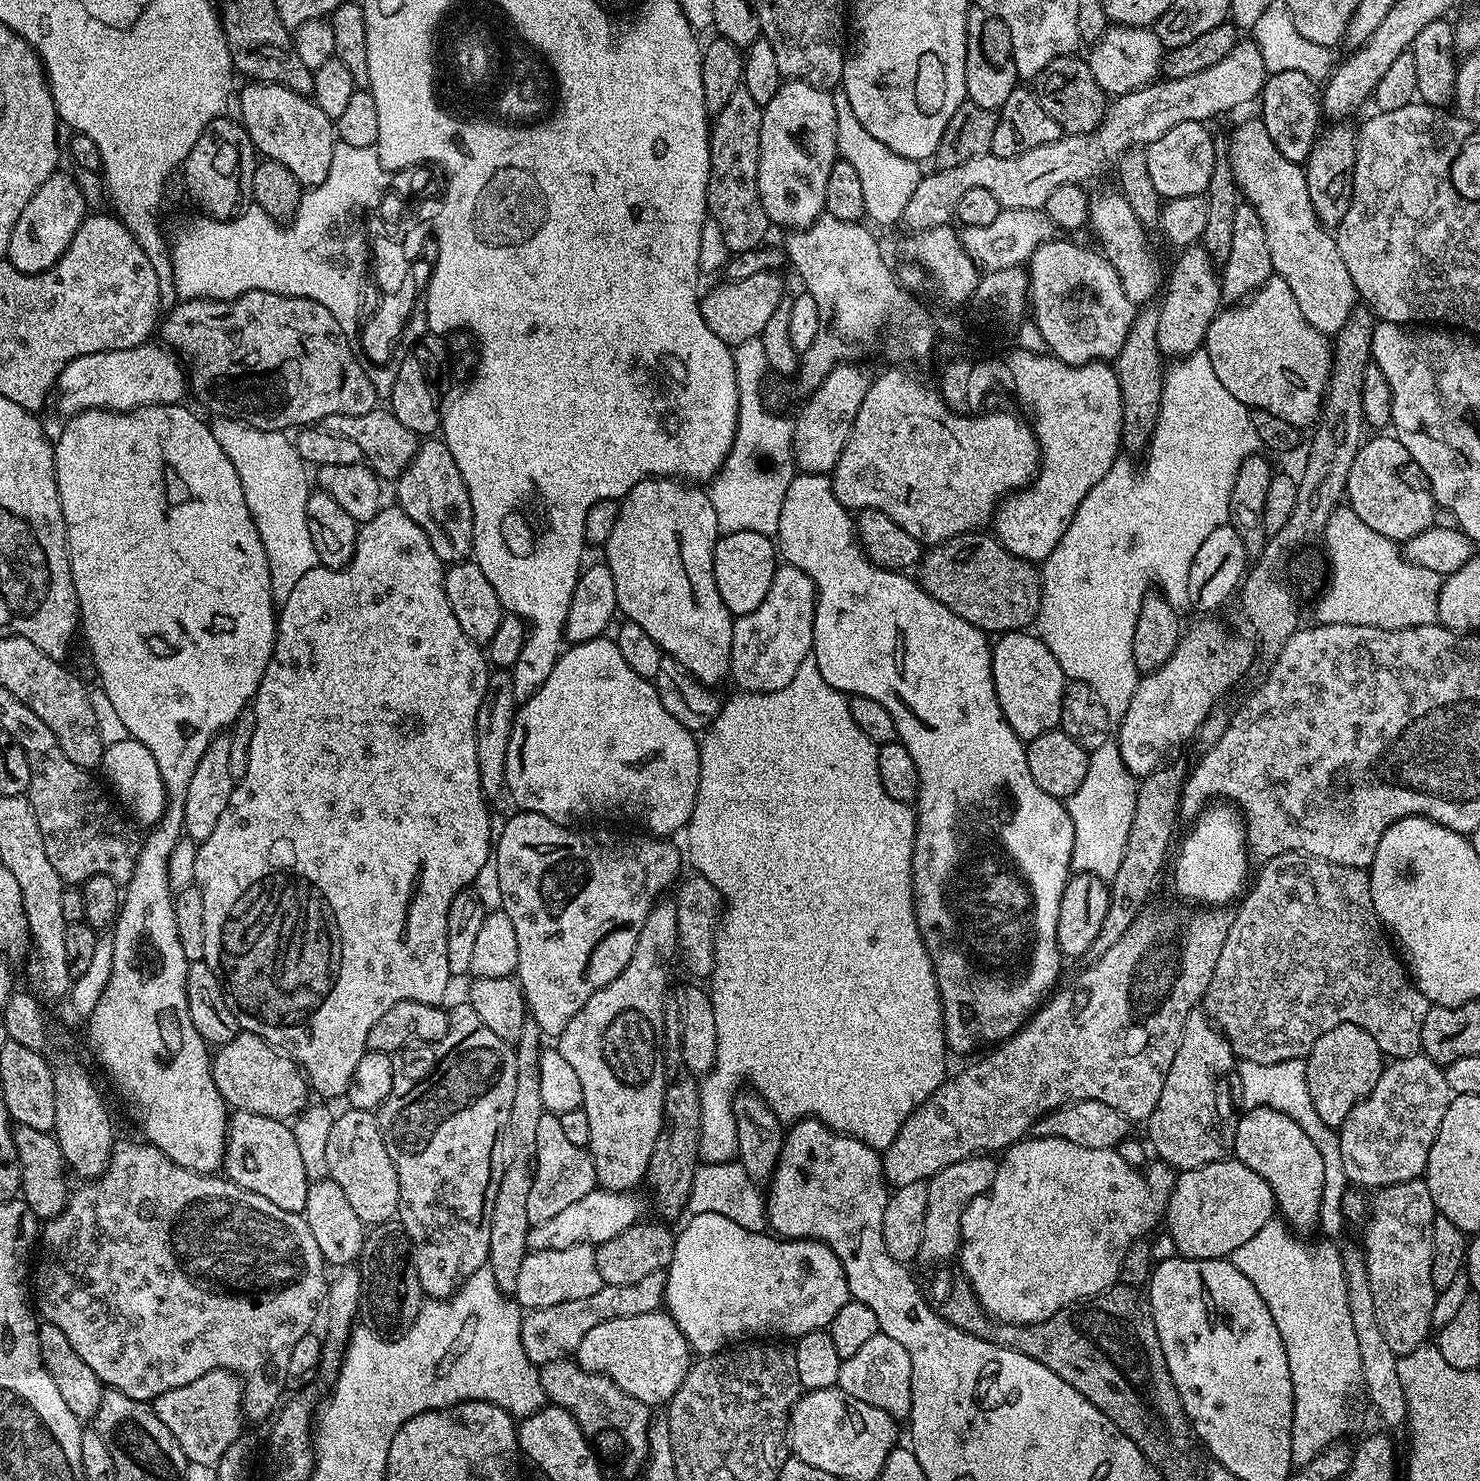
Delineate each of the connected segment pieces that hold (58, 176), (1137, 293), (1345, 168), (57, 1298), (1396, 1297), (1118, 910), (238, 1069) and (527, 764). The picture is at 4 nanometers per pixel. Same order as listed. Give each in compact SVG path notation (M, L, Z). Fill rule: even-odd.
M57 170L53 176L46 178L46 182L42 182L42 186L38 186L38 190L34 190L34 198L30 198L22 214L18 214L18 222L14 222L14 230L10 234L6 257L8 263L26 274L50 270L50 266L54 266L54 262L58 262L58 258L66 254L89 208L77 177L67 176L64 170Z
M1119 194L1104 196L1100 204L1089 203L1088 219L1090 228L1096 231L1096 236L1100 239L1099 251L1114 266L1126 298L1130 298L1137 306L1147 305L1151 301L1148 299L1161 291L1162 272L1160 276L1159 262L1154 257L1148 256L1148 240L1144 237L1146 230L1140 225L1138 218L1134 218L1130 202L1126 202L1126 198Z
M1336 122L1332 129L1319 133L1316 145L1307 164L1303 165L1306 178L1306 190L1310 190L1310 206L1314 206L1314 214L1318 222L1326 229L1334 230L1346 218L1346 210L1350 210L1350 198L1354 186L1354 166L1356 165L1356 142L1358 132L1348 122Z
M117 1139L104 1173L81 1183L84 1184L81 1188L73 1187L64 1209L43 1225L38 1240L40 1265L34 1268L35 1307L47 1323L58 1326L58 1330L66 1334L66 1339L82 1357L82 1362L86 1362L86 1366L90 1366L90 1370L94 1370L94 1374L98 1374L100 1381L108 1388L117 1388L135 1400L155 1402L159 1396L166 1394L166 1390L186 1386L186 1382L194 1382L194 1378L202 1378L202 1374L210 1370L227 1368L235 1372L243 1383L245 1417L249 1421L267 1421L281 1407L280 1395L286 1392L286 1369L290 1366L294 1342L313 1331L316 1311L319 1308L321 1311L326 1300L326 1261L322 1250L318 1250L318 1242L314 1242L314 1234L310 1234L310 1226L301 1213L278 1210L274 1202L238 1186L223 1175L191 1172L178 1166L154 1145L139 1143Z
M1423 1178L1375 1189L1373 1196L1376 1197L1370 1200L1362 1251L1368 1265L1370 1290L1374 1290L1374 1310L1378 1314L1382 1334L1386 1334L1386 1343L1399 1358L1425 1343L1429 1339L1428 1332L1433 1331L1432 1315L1437 1291L1432 1277L1432 1223L1438 1213L1430 1198L1428 1183Z
M1161 767L1139 781L1134 818L1130 822L1130 835L1126 838L1126 854L1122 854L1122 866L1118 866L1118 874L1114 874L1108 884L1110 906L1106 908L1106 919L1102 922L1102 930L1098 930L1098 938L1090 942L1090 950L1086 954L1089 961L1102 958L1102 954L1106 954L1106 950L1110 950L1110 946L1114 946L1114 942L1118 942L1118 938L1130 930L1133 922L1140 919L1156 888L1160 871L1163 868L1165 871L1173 847L1172 831L1180 816L1180 789L1184 787L1186 779L1183 771L1175 772L1168 767Z
M241 1030L233 1040L215 1049L212 1078L229 1109L238 1112L253 1112L288 1122L300 1116L309 1103L308 1080L299 1064L253 1032Z
M597 638L561 651L550 678L517 707L510 746L506 746L504 786L521 812L542 814L550 822L569 826L595 816L644 816L648 812L647 831L656 838L672 838L692 817L699 781L697 737L662 706L655 683L626 666L614 641Z

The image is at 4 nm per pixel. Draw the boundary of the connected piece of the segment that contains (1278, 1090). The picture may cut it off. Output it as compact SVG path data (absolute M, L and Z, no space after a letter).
M1303 1059L1287 1060L1263 1064L1240 1060L1235 1065L1234 1076L1240 1079L1240 1100L1245 1109L1269 1108L1286 1114L1286 1118L1294 1118L1298 1126L1306 1133L1306 1138L1318 1146L1318 1154L1322 1154L1322 1202L1320 1203L1319 1231L1325 1232L1325 1237L1336 1238L1340 1231L1346 1227L1342 1198L1350 1190L1346 1170L1342 1166L1342 1146L1337 1131L1326 1122L1322 1122L1318 1110L1314 1110L1314 1101L1310 1098L1310 1089L1306 1087L1306 1066Z

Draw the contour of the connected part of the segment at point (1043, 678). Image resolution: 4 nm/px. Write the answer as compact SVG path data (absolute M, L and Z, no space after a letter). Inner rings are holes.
M1028 630L1005 632L997 640L1000 641L992 644L992 677L998 706L1002 706L1002 714L1010 730L1025 742L1038 738L1038 734L1053 731L1060 722L1066 683L1058 658L1050 654L1039 636Z

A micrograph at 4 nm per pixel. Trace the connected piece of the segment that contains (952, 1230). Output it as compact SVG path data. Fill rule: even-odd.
M988 1154L968 1156L962 1162L946 1166L932 1179L927 1181L928 1201L926 1202L926 1222L922 1226L922 1246L918 1257L919 1263L940 1266L957 1255L960 1251L960 1223L962 1214L974 1198L984 1195L994 1182L997 1161Z

